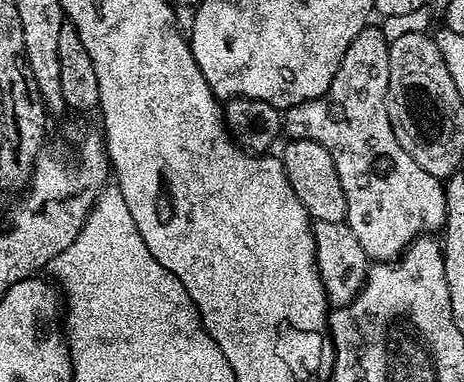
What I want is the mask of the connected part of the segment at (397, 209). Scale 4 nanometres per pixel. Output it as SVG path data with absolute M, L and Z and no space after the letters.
M364 27L358 38L350 42L326 94L310 102L295 104L283 113L282 132L288 140L309 140L318 142L318 146L326 146L330 158L334 158L342 190L346 194L346 222L350 230L354 230L354 238L362 242L362 250L366 250L369 261L391 262L419 237L436 234L443 229L447 218L446 198L443 183L434 174L426 174L426 170L422 170L422 166L418 166L402 146L398 146L398 138L394 138L386 110L386 90L390 82L389 40L379 27L372 27Z

